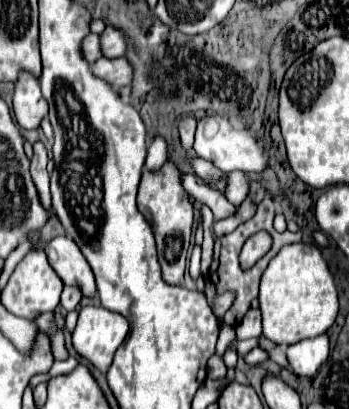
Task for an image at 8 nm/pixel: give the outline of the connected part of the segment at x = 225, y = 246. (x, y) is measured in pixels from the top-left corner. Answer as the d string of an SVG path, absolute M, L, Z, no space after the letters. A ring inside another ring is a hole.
M264 196L264 200L258 204L258 208L256 208L256 214L248 220L248 222L244 222L244 224L240 224L234 232L230 232L230 234L224 234L224 236L216 236L214 240L216 240L216 246L214 246L214 264L212 264L212 272L210 272L210 280L212 280L212 284L216 286L216 292L218 294L224 294L226 290L234 290L238 296L236 296L236 300L234 300L234 304L232 304L232 308L222 316L222 318L218 318L218 324L220 324L220 328L222 326L230 326L230 328L236 328L240 322L242 322L242 318L246 316L246 312L250 310L250 302L254 300L254 298L258 298L258 286L260 286L260 276L262 276L262 272L266 270L266 266L268 266L268 262L278 254L278 250L282 248L282 246L286 246L286 244L292 244L292 242L298 242L300 240L300 234L294 234L294 232L290 232L290 230L286 230L286 232L276 232L274 228L272 228L272 220L274 220L274 210L276 210L276 206L274 206L274 202L272 202L272 198L270 196ZM260 230L264 230L264 232L268 232L270 236L272 236L272 248L252 266L252 268L248 268L248 270L244 270L242 266L240 266L240 250L242 250L242 246L244 246L244 242L252 236L252 234L256 234L256 232L260 232Z

